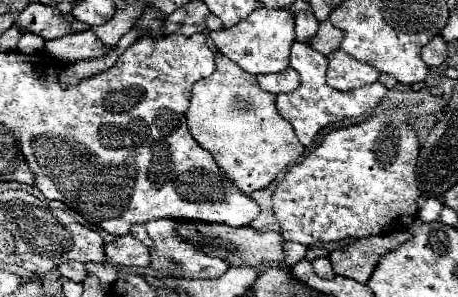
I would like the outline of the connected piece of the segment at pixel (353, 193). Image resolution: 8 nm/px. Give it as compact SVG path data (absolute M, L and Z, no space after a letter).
M391 106L361 124L331 130L309 156L287 170L273 192L273 212L281 226L283 238L305 246L315 246L319 242L337 242L343 238L389 234L397 228L405 230L413 220L417 220L417 156L419 140L405 122L405 106Z

